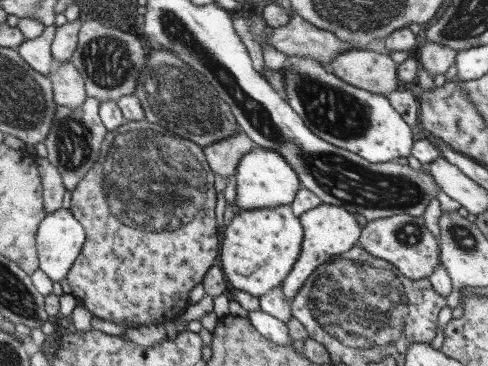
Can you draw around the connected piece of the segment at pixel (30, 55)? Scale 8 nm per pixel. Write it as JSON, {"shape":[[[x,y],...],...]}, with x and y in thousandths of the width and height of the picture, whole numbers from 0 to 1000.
{"shape":[[[107,68],[90,74],[86,93],[74,104],[51,109],[37,131],[39,150],[70,189],[74,197],[96,208],[102,197],[102,180],[111,169],[105,150],[105,120],[113,101],[119,71]]]}

